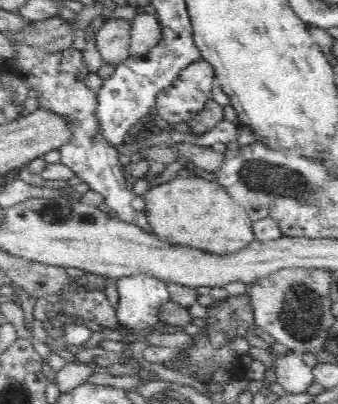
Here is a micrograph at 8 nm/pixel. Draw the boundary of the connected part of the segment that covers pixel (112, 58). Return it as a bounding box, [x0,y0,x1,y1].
[96,18,132,66]

